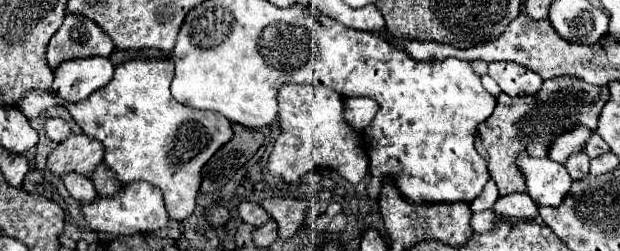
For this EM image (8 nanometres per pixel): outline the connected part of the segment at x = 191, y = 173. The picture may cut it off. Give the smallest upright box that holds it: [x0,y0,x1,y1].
[19,60,233,222]

